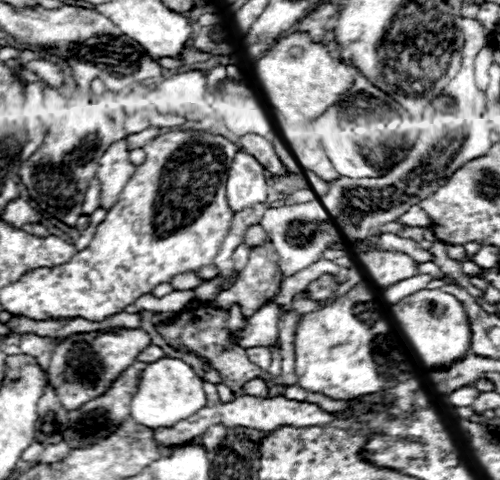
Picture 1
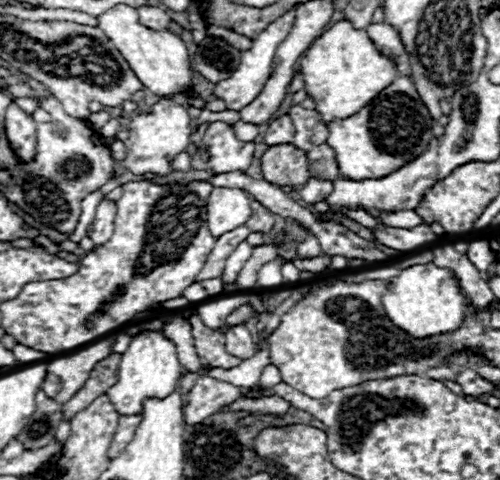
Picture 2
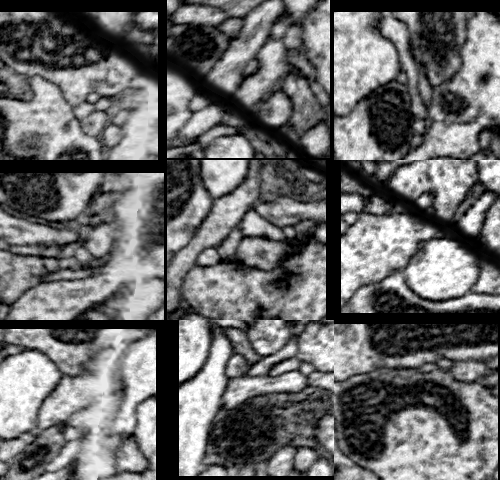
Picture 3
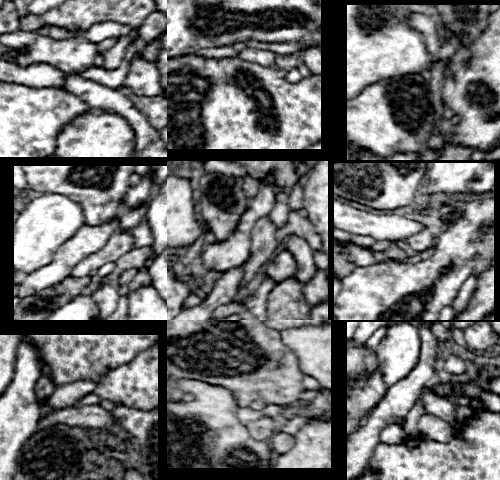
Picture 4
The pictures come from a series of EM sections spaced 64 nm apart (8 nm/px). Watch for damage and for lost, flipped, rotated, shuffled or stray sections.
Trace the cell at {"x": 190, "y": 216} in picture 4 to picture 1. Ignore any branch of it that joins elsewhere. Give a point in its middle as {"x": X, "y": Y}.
{"x": 137, "y": 10}

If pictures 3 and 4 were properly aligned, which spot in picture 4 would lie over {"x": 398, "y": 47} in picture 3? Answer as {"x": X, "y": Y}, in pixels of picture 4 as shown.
{"x": 417, "y": 39}

